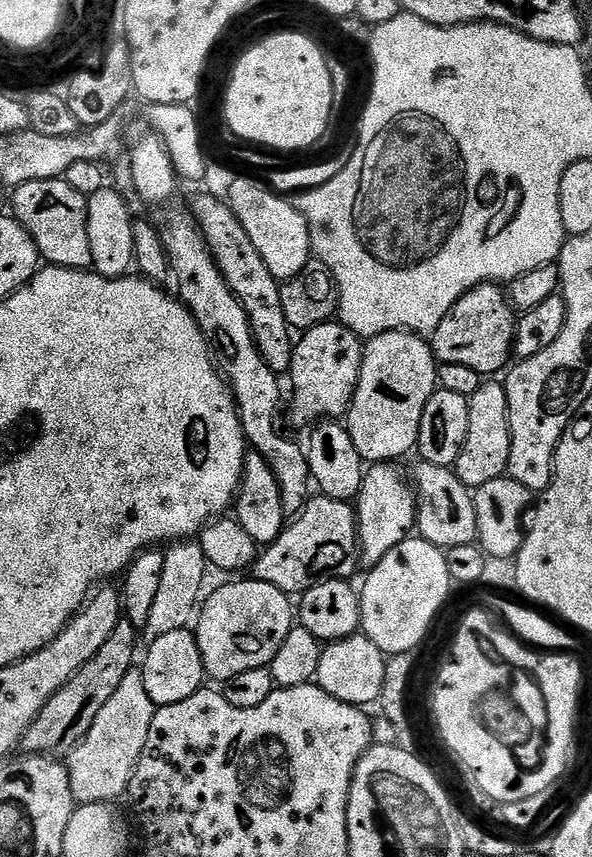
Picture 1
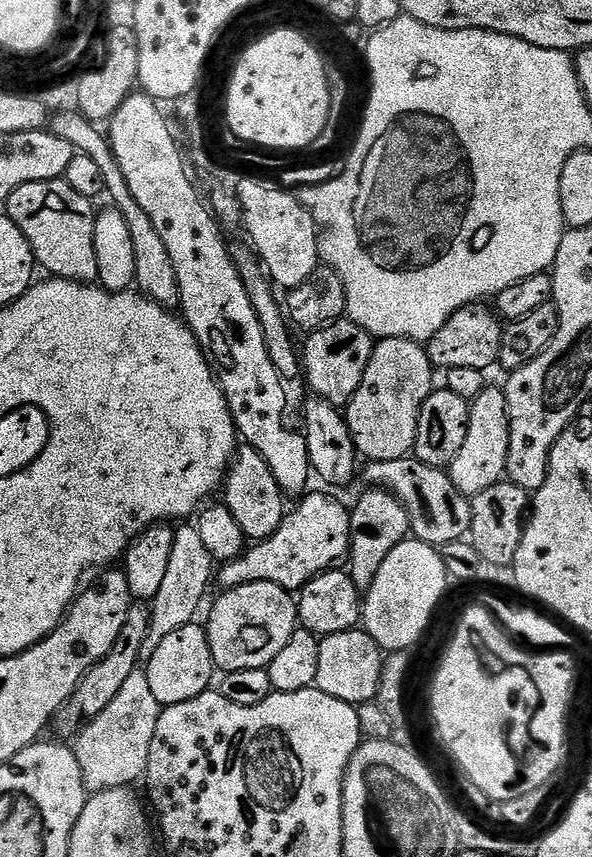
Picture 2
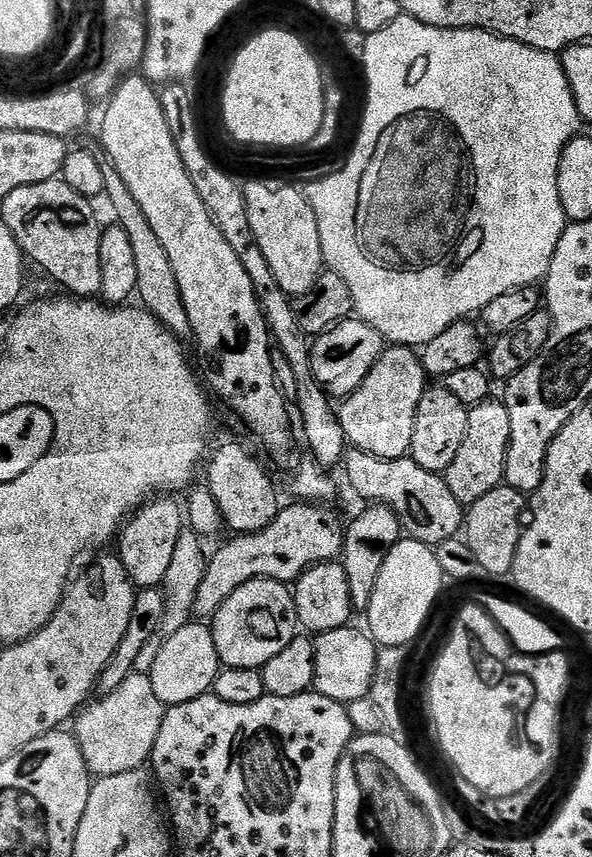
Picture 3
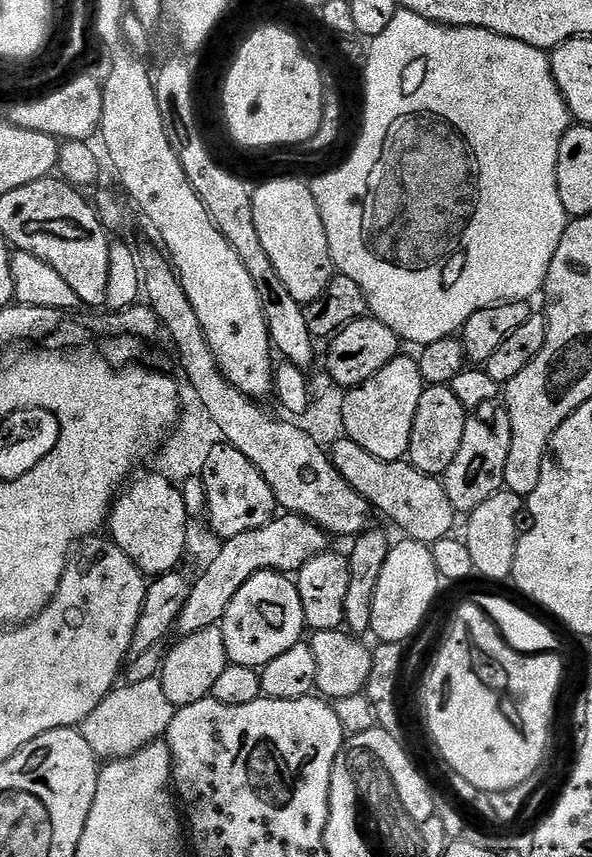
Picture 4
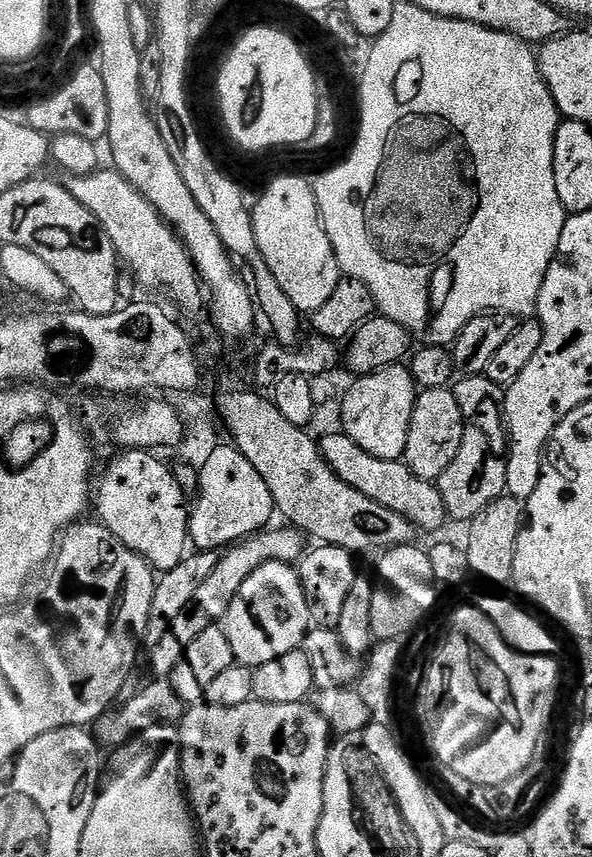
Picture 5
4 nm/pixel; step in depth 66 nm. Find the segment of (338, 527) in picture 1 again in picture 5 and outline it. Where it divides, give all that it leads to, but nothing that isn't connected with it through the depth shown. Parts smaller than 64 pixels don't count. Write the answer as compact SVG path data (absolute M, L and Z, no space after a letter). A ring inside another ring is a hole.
M272 526L267 530L261 530L255 536L249 536L247 540L231 545L220 556L218 566L214 566L214 570L210 570L210 578L206 578L206 582L202 582L202 586L198 586L198 591L195 592L194 598L190 598L186 610L182 610L178 614L178 618L174 618L174 622L170 622L170 630L166 630L166 634L160 639L158 646L154 646L147 653L153 677L171 677L174 666L186 654L190 642L194 642L194 638L198 638L198 634L202 634L202 630L213 627L214 622L223 621L224 615L230 610L230 602L236 596L236 591L242 586L242 582L246 582L246 578L250 578L250 574L254 574L254 570L258 570L263 564L270 562L292 564L299 561L300 557L304 555L306 551L304 533L291 526L276 527Z

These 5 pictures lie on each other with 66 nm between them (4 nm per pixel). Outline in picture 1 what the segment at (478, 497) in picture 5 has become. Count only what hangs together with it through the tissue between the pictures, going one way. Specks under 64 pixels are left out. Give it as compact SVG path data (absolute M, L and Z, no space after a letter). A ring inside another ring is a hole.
M492 378L482 382L478 390L468 397L470 406L470 427L466 429L466 442L460 451L460 457L456 459L454 471L456 477L468 487L475 490L478 486L486 486L486 482L494 482L494 478L505 475L510 462L510 414L508 413L508 395L503 383L499 379Z

